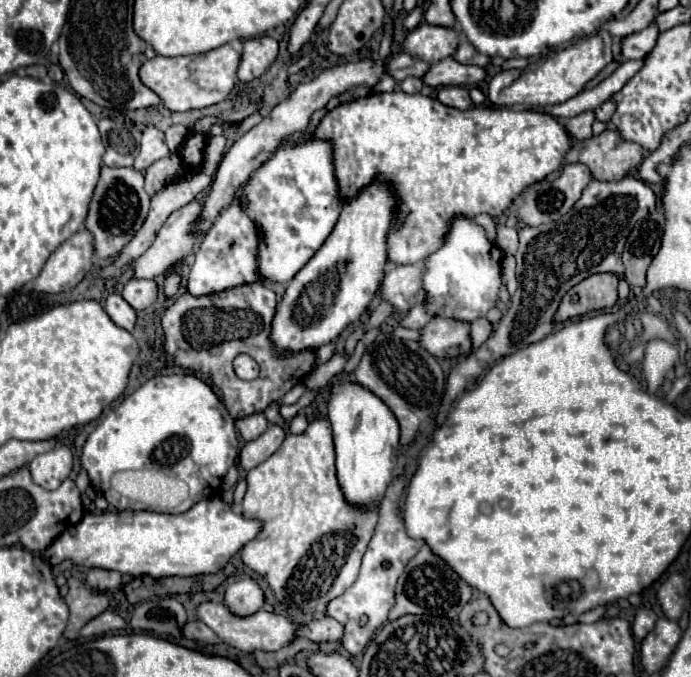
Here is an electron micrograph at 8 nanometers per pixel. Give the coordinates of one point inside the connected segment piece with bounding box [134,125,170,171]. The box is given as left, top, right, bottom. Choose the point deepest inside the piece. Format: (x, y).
(152, 148)

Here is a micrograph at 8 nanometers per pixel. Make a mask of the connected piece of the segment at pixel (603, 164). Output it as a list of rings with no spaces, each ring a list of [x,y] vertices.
[[[604,131],[598,137],[572,143],[566,163],[584,163],[598,181],[620,181],[632,167],[640,165],[644,149],[636,143],[624,143],[616,131]]]

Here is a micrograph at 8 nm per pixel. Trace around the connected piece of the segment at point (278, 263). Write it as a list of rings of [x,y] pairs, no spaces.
[[[308,135],[304,143],[296,143],[296,139],[290,137],[272,159],[252,175],[240,203],[260,231],[260,275],[266,283],[290,281],[322,247],[342,209],[342,199],[336,191],[332,147],[312,135]]]

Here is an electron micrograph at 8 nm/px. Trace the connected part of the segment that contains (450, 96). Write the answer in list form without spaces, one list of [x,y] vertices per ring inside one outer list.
[[[442,87],[438,91],[438,101],[448,107],[456,107],[456,109],[470,109],[472,107],[466,87]]]

